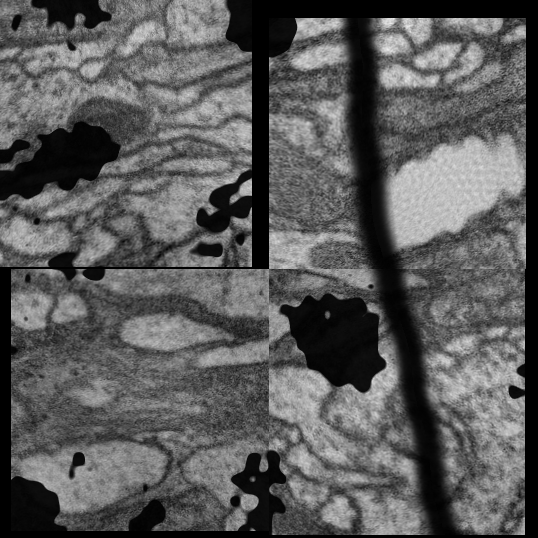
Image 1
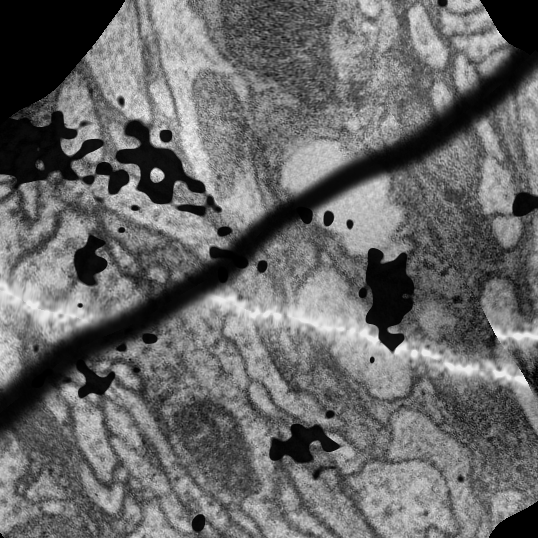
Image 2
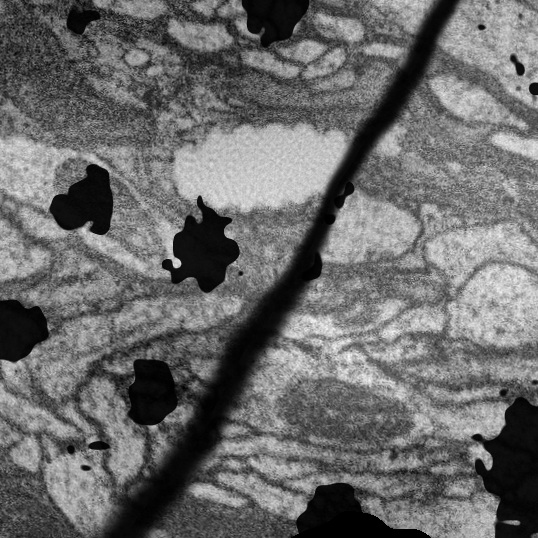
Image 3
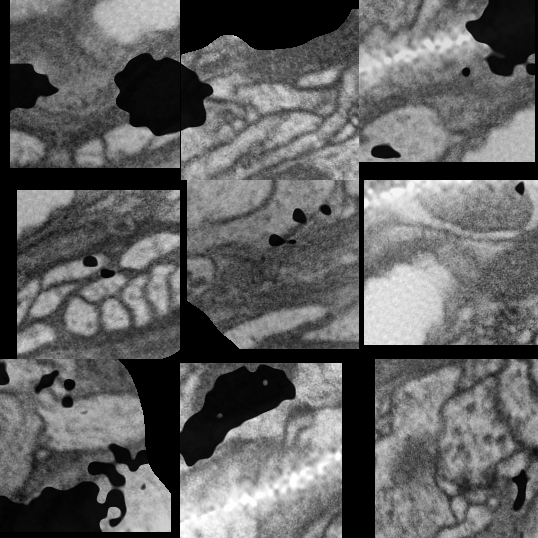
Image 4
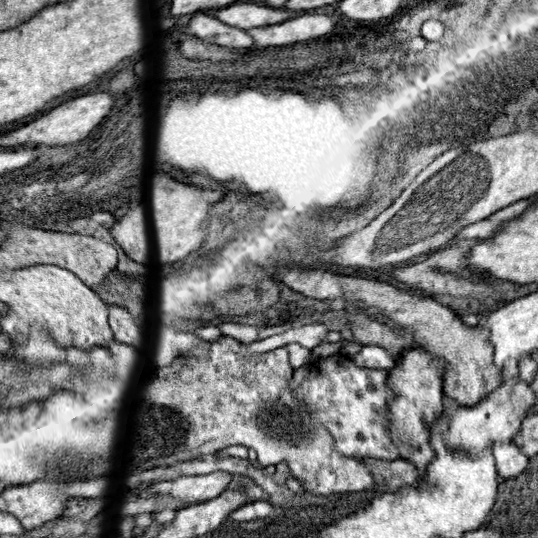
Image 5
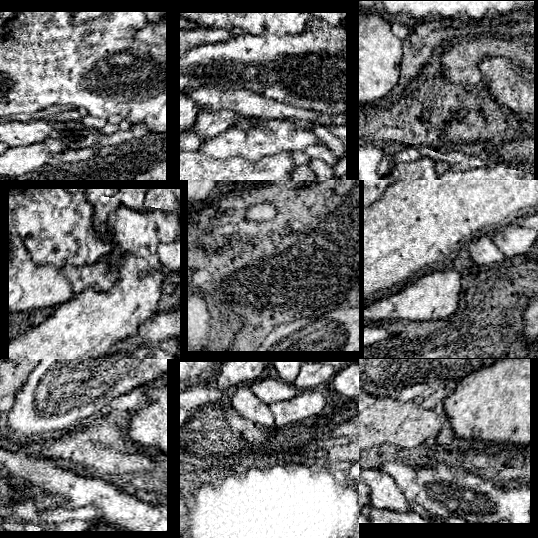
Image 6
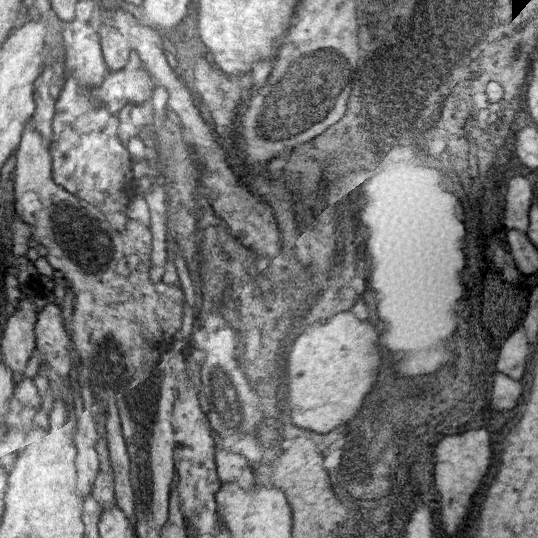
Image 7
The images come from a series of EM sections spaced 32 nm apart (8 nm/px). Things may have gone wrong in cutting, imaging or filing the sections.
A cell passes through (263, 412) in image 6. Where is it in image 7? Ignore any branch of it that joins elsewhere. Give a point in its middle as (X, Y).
(526, 258)

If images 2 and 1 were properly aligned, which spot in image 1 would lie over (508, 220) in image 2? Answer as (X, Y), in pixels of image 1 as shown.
(59, 307)

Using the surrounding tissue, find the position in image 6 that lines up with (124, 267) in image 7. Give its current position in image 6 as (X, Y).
(86, 51)

